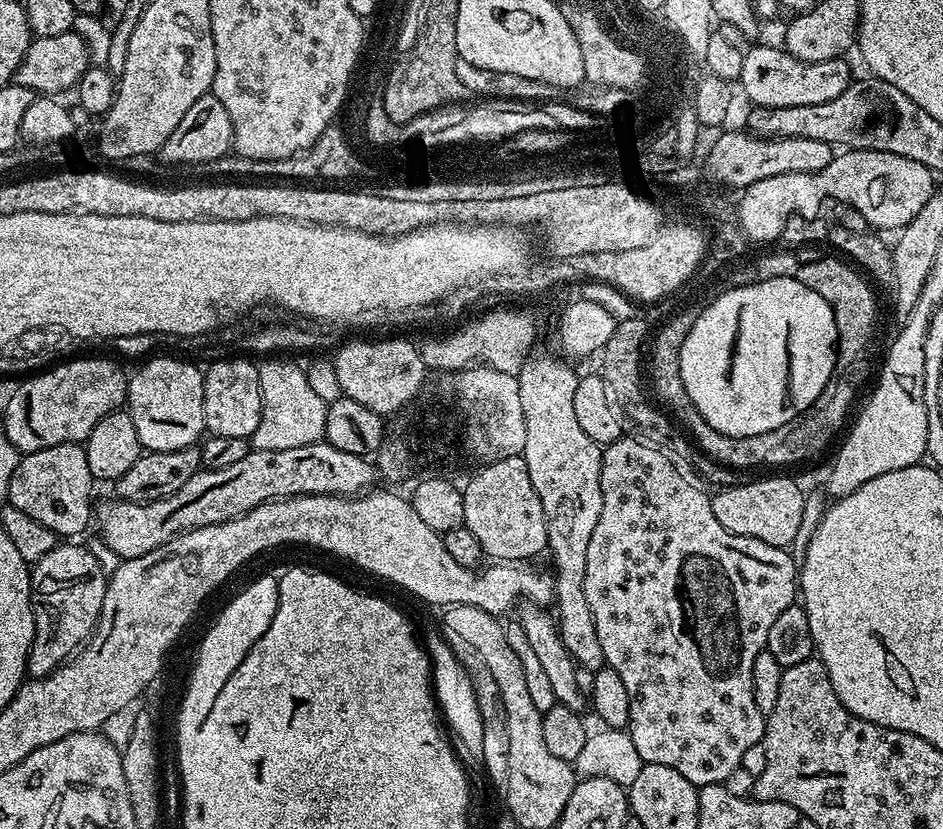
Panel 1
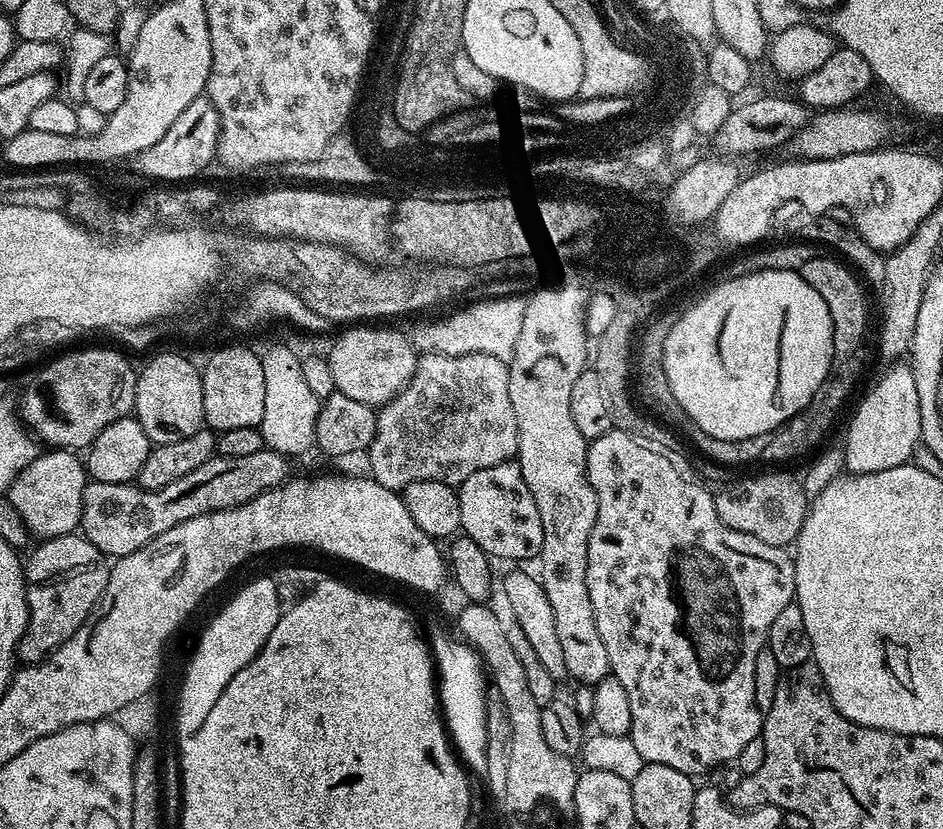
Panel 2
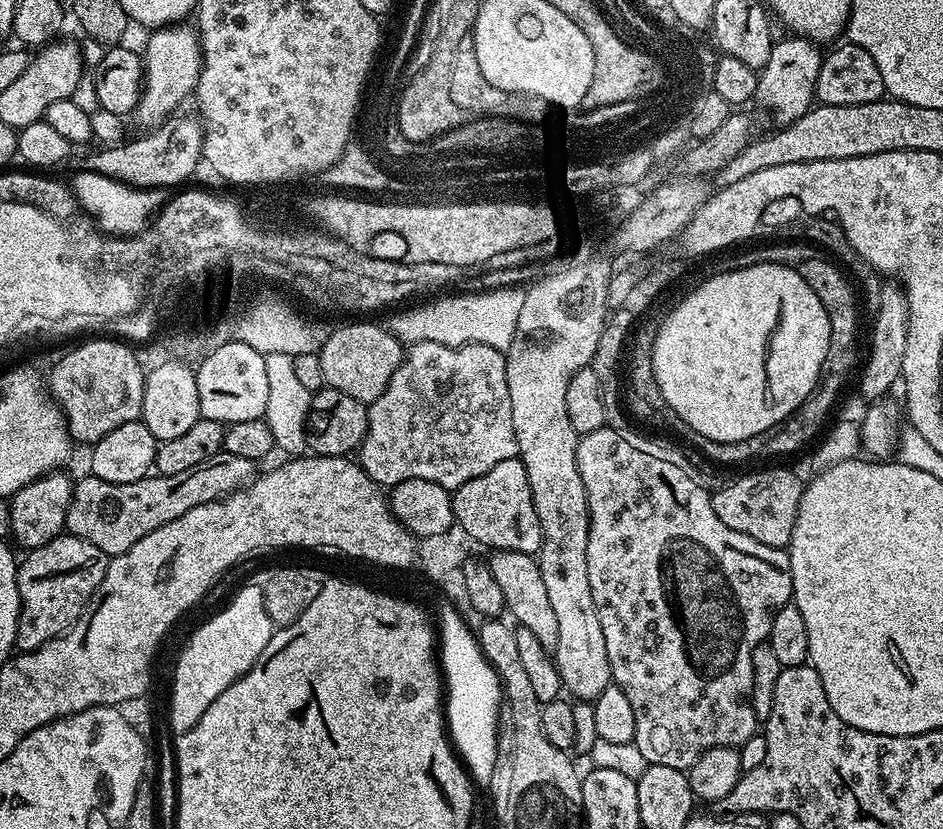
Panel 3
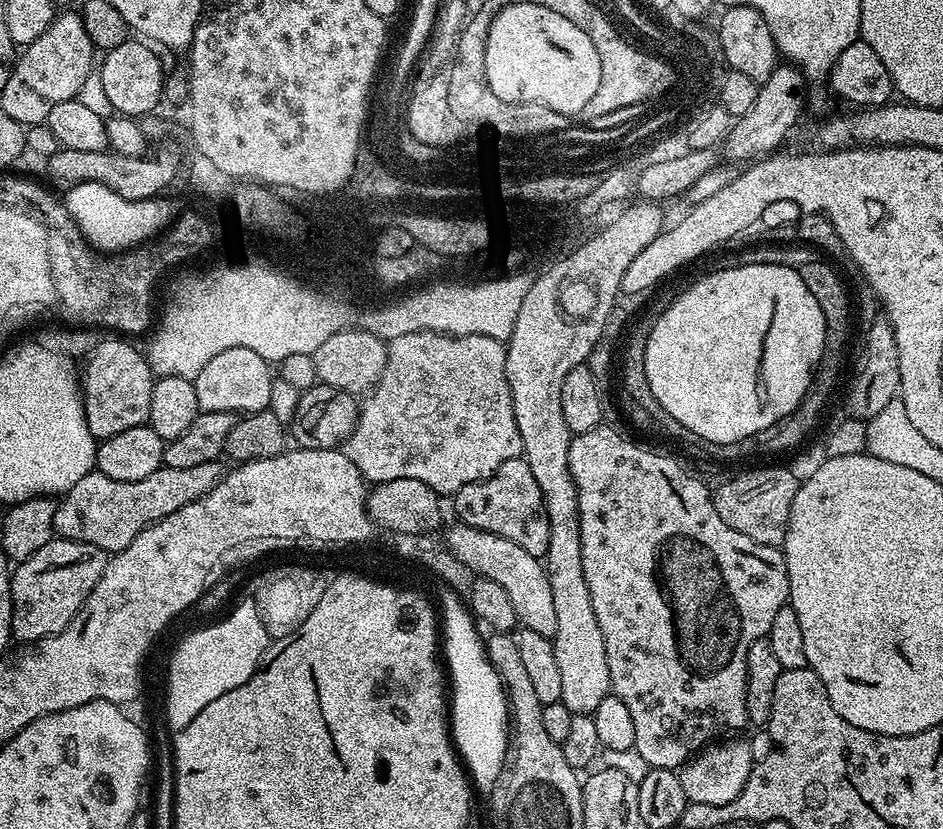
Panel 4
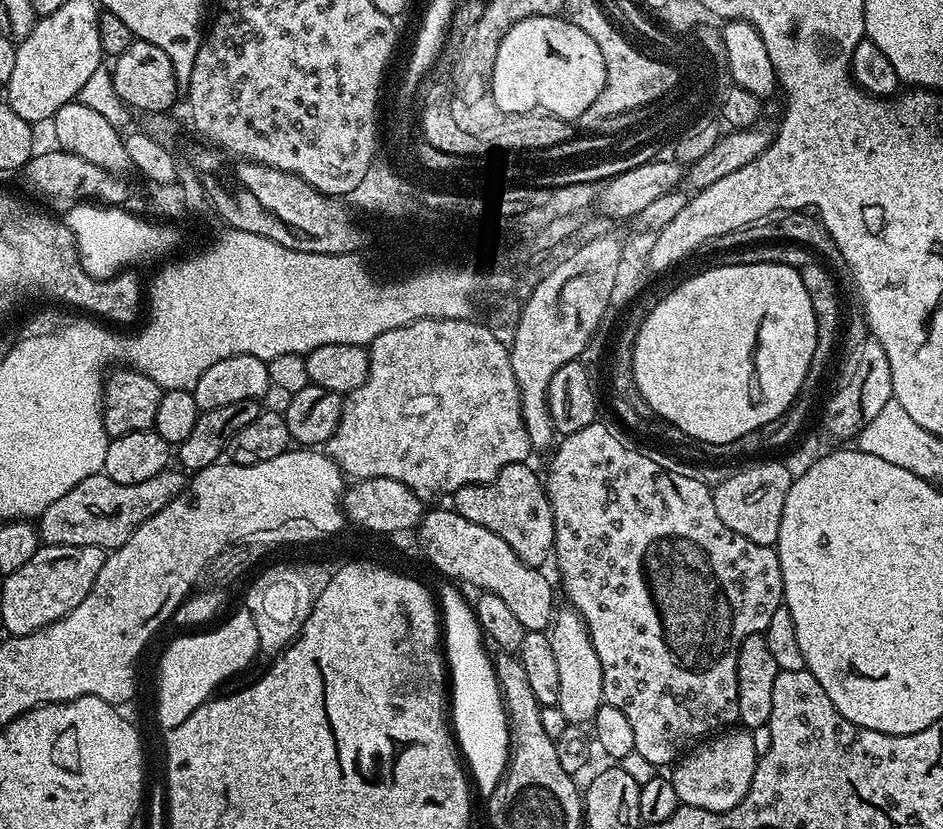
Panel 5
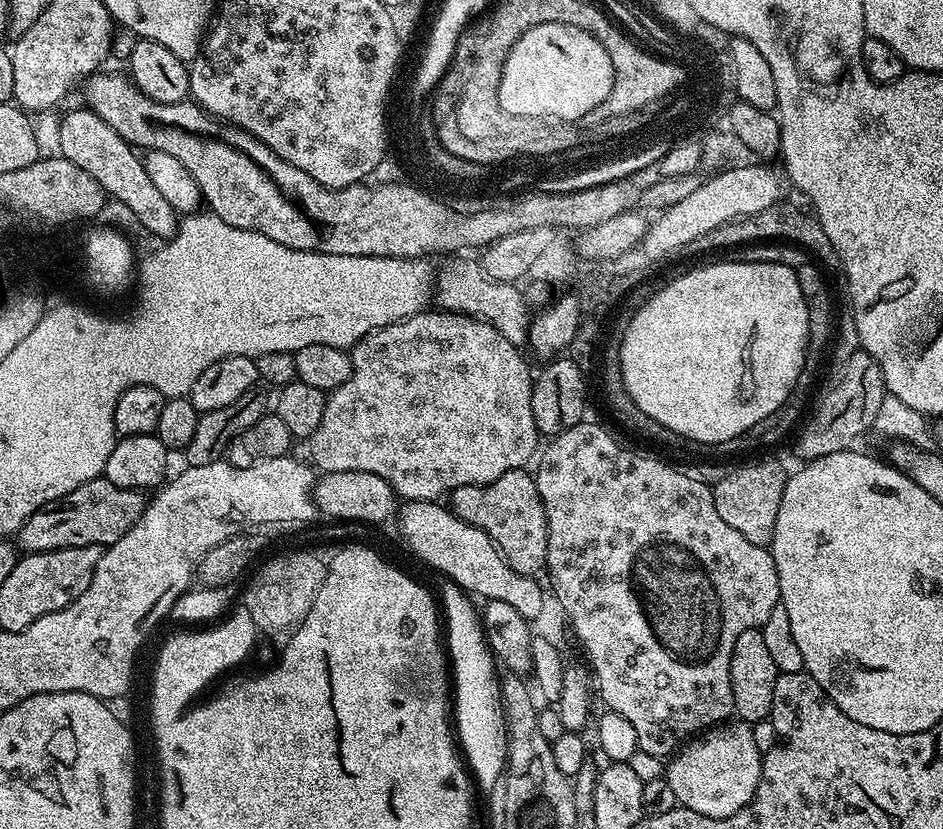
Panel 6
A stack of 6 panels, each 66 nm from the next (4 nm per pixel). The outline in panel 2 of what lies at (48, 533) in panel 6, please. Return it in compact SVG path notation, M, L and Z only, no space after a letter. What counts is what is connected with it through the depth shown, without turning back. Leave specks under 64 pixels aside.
M265 450L258 454L246 454L246 458L226 458L215 455L211 460L202 462L198 470L190 470L190 474L178 478L178 482L170 482L170 486L162 486L155 490L139 487L135 483L111 484L92 480L84 487L82 494L82 518L79 531L105 556L119 558L146 546L158 534L166 534L170 526L178 526L178 522L186 522L186 518L198 518L198 514L233 508L253 500L266 490L277 488L289 479L288 464L289 461L284 456Z

